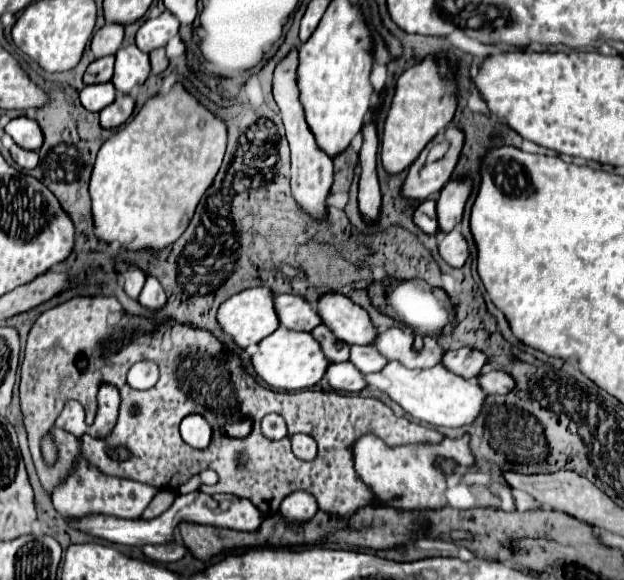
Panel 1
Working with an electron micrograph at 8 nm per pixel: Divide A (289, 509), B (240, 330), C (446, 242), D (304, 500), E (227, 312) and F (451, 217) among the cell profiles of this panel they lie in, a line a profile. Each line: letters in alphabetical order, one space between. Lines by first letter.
A D
B E
C
F

